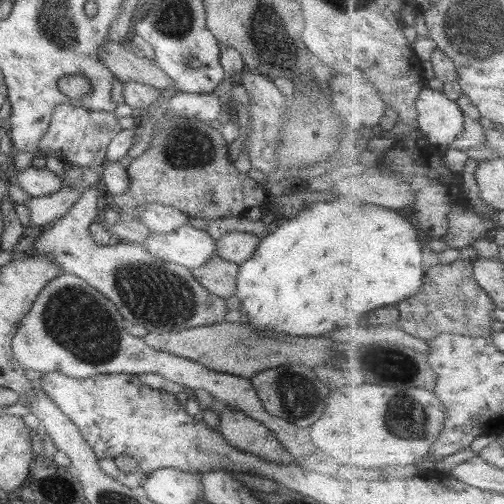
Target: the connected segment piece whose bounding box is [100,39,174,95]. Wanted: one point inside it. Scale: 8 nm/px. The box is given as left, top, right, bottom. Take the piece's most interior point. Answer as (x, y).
(125, 66)

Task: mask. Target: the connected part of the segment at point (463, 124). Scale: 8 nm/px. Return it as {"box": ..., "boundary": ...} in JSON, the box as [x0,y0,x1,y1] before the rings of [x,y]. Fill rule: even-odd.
{"box":[417,86,467,152],"boundary":[[[427,86],[417,100],[420,129],[427,139],[442,152],[448,152],[452,144],[467,130],[467,116],[459,102],[447,93]]]}

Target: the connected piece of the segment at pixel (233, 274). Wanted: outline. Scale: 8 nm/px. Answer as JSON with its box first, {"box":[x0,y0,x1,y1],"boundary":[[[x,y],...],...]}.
{"box":[192,255,239,298],"boundary":[[[214,255],[202,266],[192,269],[192,274],[198,283],[211,294],[222,298],[230,298],[236,294],[236,280],[239,264],[228,262]]]}

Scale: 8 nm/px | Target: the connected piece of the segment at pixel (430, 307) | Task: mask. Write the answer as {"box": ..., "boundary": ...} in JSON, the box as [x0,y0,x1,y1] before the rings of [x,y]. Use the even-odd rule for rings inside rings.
{"box":[398,258,499,341],"boundary":[[[462,258],[447,265],[439,264],[426,272],[424,279],[426,285],[418,295],[398,304],[401,311],[400,328],[427,341],[445,332],[474,338],[493,338],[496,335],[492,322],[498,320],[494,310],[499,307],[477,282],[474,262]]]}

